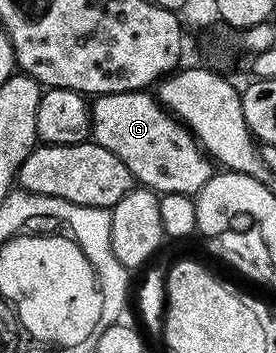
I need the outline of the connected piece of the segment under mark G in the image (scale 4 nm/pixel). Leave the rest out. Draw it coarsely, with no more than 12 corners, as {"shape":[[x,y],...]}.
{"shape":[[150,91],[107,92],[91,140],[142,187],[194,197],[213,161]]}

